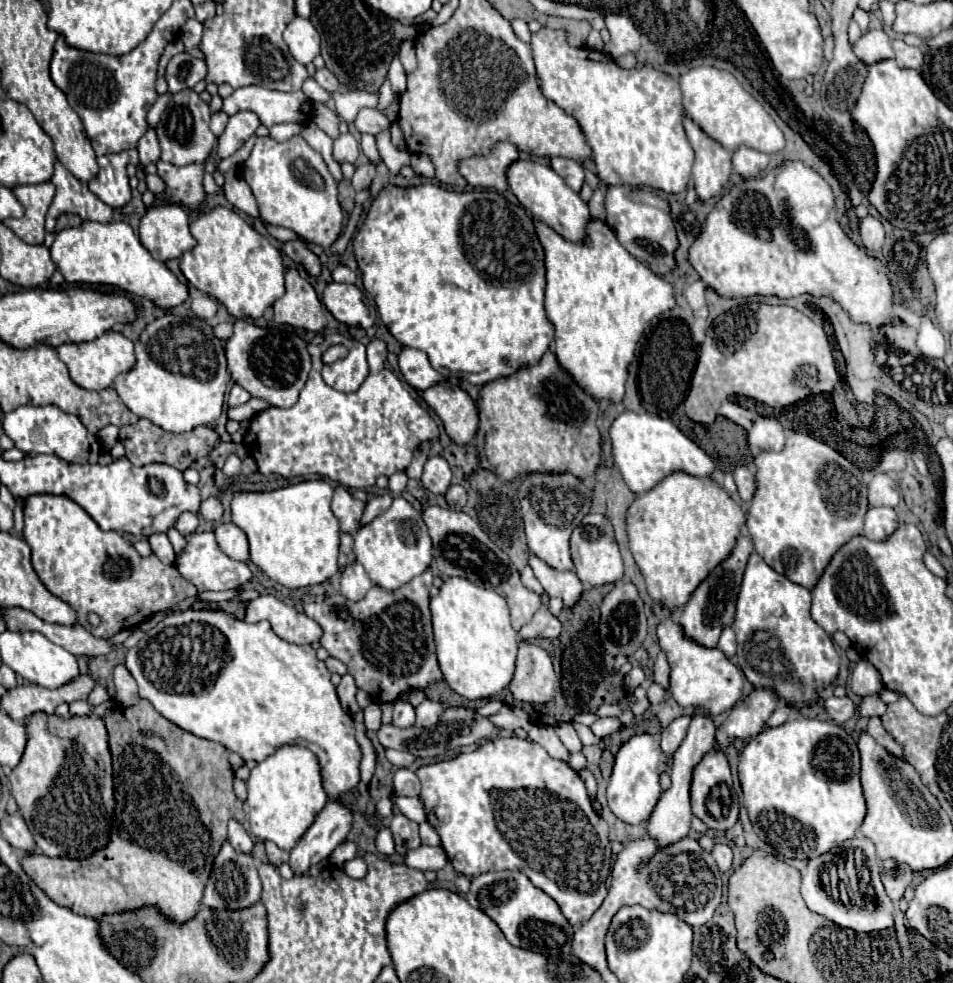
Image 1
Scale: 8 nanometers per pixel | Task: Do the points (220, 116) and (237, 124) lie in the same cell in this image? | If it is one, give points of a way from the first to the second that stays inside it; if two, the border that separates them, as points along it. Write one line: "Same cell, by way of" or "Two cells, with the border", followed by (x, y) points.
Two cells, with the border (217, 138), (226, 129), (230, 116)

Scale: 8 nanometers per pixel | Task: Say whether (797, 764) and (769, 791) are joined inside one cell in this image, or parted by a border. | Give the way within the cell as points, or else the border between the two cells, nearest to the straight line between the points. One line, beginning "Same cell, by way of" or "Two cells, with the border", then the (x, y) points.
Same cell, by way of (772, 771)

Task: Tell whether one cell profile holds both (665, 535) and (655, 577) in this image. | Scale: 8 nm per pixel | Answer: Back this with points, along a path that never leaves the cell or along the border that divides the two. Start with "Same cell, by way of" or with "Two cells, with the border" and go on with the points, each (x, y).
Same cell, by way of (670, 558)

